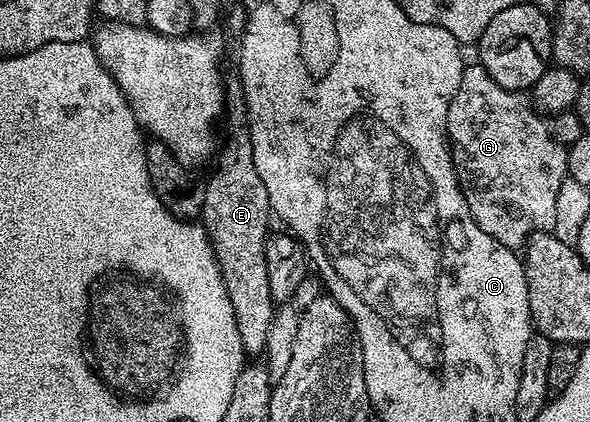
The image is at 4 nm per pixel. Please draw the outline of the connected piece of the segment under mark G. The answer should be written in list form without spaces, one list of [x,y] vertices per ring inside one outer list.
[[[469,65],[447,109],[449,150],[453,153],[453,167],[467,201],[467,209],[471,209],[471,217],[475,217],[483,233],[495,237],[499,245],[514,249],[524,248],[536,231],[553,230],[559,187],[569,174],[567,148],[551,137],[548,122],[532,102],[523,96],[521,91],[511,91],[496,83],[486,67]]]

